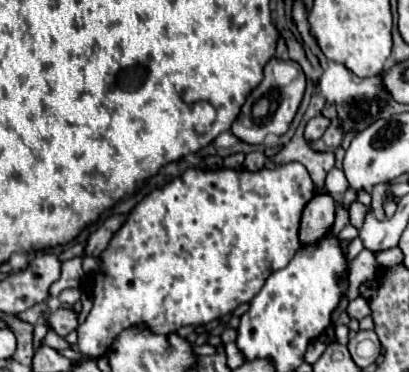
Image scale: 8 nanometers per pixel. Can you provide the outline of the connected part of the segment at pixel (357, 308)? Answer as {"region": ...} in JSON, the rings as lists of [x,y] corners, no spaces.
{"region":[[[356,297],[354,301],[348,303],[348,309],[346,309],[348,317],[350,319],[364,319],[366,315],[370,315],[370,301],[366,301],[366,297]]]}

